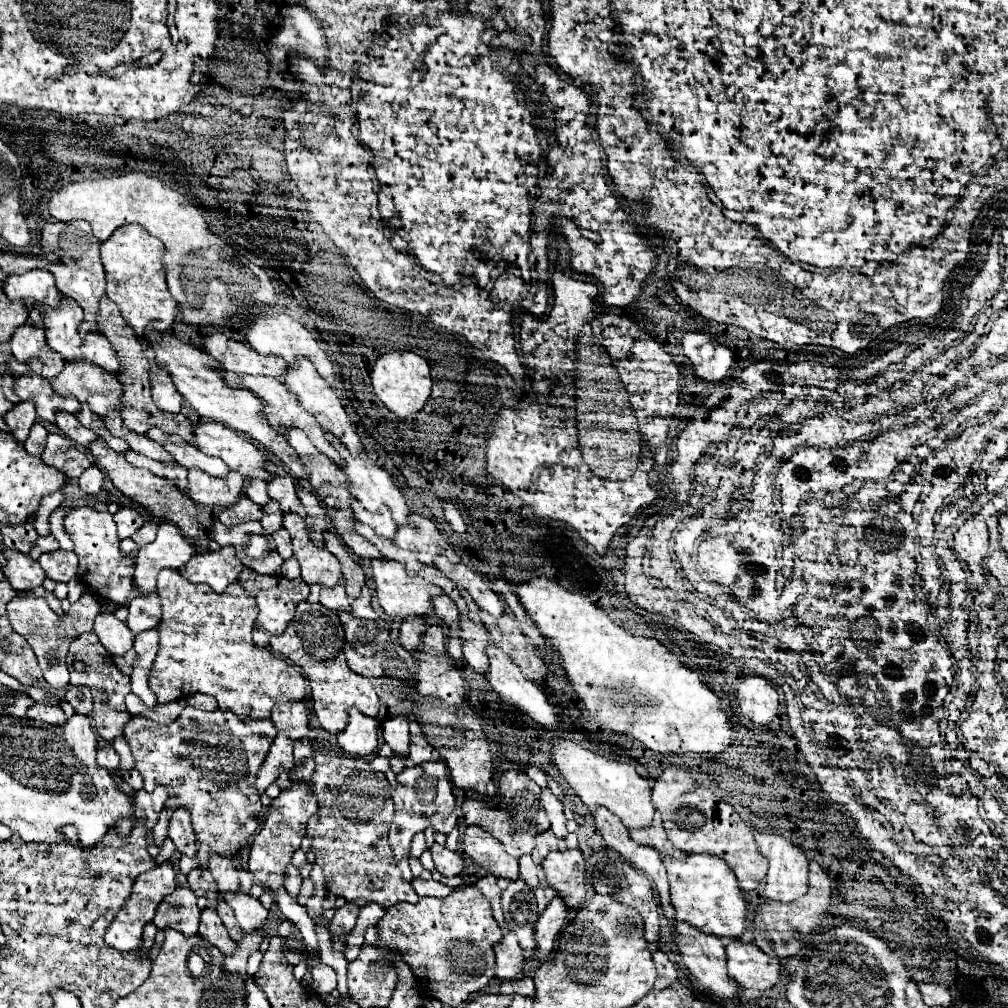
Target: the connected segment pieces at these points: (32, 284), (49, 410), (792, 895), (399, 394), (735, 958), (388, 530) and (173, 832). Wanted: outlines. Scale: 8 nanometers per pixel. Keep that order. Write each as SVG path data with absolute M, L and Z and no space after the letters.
M30 270L26 274L12 274L6 278L6 296L10 300L22 302L42 302L46 306L58 308L62 294L56 288L54 274L48 270Z
M36 360L30 362L28 374L20 376L14 382L14 392L22 400L32 398L36 404L36 414L46 422L56 422L56 414L64 410L64 398L54 392L50 380L40 374L40 366L36 364Z
M758 834L756 842L770 864L762 896L768 900L792 902L806 894L809 890L806 854L780 836Z
M392 350L388 354L382 354L372 368L372 386L376 396L398 416L406 418L418 410L424 408L426 400L430 398L432 390L432 378L430 378L430 368L424 358L420 358L414 352L408 350Z
M726 944L728 972L742 988L768 990L780 980L780 960L766 956L756 944Z
M358 500L352 502L352 510L354 510L354 518L362 524L368 524L370 528L374 528L374 532L378 536L386 536L388 540L394 540L394 534L398 530L398 526L394 524L392 516L390 516L390 510L382 508L378 512L368 512Z
M176 808L170 818L168 826L168 836L176 844L176 850L186 854L186 856L196 856L196 846L194 846L194 830L190 822L190 812L186 808Z

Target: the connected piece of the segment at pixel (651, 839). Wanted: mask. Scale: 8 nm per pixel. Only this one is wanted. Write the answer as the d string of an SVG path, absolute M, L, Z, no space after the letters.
M660 814L654 816L654 822L652 822L650 828L646 828L646 830L630 830L630 836L632 836L636 842L640 842L640 844L658 850L660 854L674 856L674 858L678 858L678 860L686 858L684 852L682 852L682 850L676 850L676 848L670 844L670 840L666 838L666 832L664 832Z

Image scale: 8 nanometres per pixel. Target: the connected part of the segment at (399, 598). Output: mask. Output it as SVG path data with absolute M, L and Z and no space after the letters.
M372 560L372 578L376 584L376 596L380 606L386 610L392 618L410 618L410 616L428 616L434 612L432 600L442 592L440 586L430 584L418 574L408 574L406 568L400 562L380 562Z

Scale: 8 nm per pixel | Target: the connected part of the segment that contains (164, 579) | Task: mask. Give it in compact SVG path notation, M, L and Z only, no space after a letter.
M166 568L158 574L158 594L162 600L162 620L156 628L160 634L160 648L148 676L150 690L158 696L158 702L182 700L190 694L202 692L214 696L222 710L234 710L238 716L270 718L276 704L304 700L306 678L296 670L296 666L272 656L270 650L258 648L252 642L252 624L258 616L258 606L244 586L234 582L226 592L216 594L206 584L192 584L182 578L178 570Z

